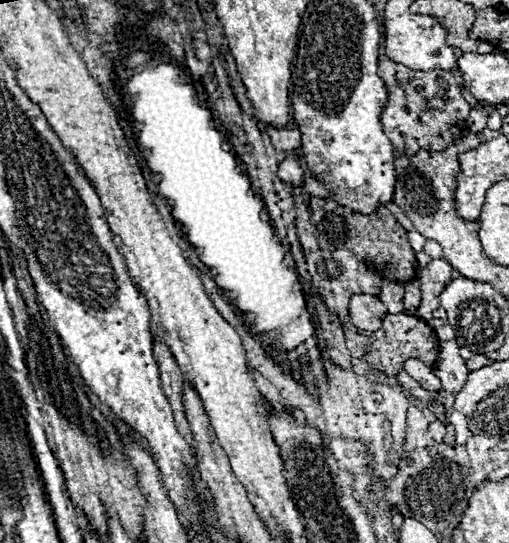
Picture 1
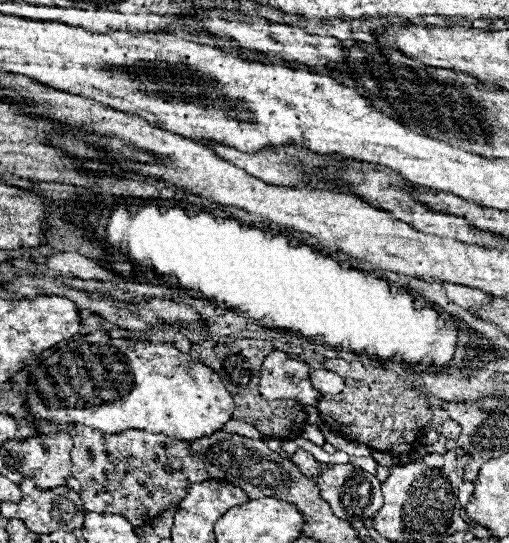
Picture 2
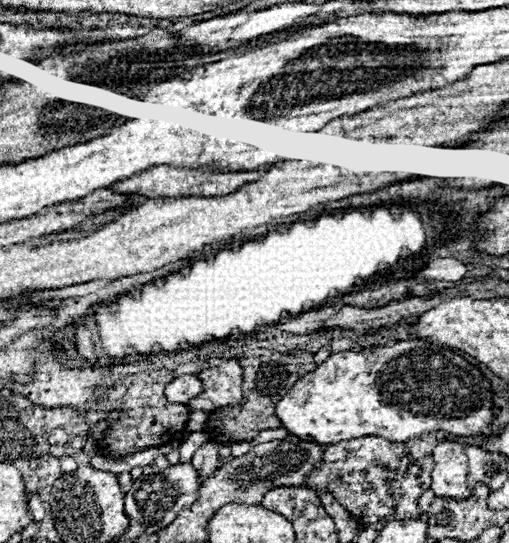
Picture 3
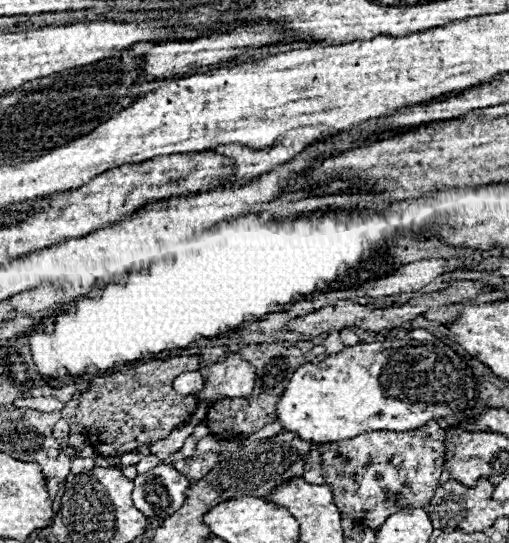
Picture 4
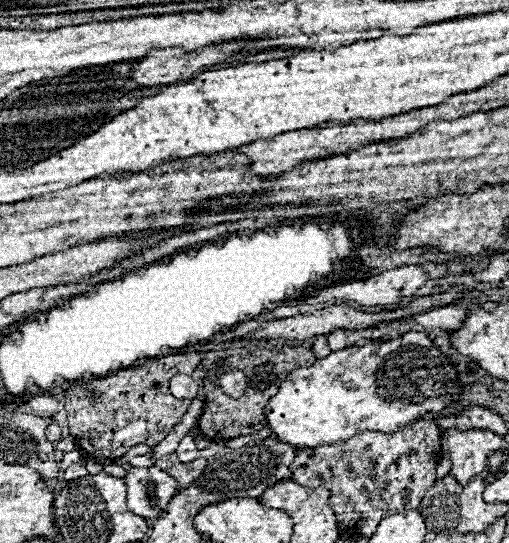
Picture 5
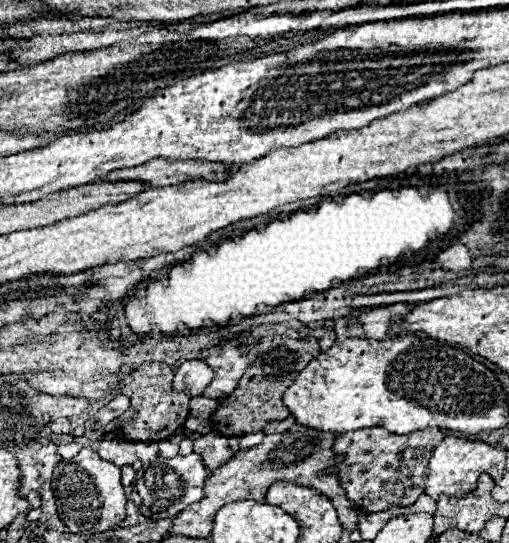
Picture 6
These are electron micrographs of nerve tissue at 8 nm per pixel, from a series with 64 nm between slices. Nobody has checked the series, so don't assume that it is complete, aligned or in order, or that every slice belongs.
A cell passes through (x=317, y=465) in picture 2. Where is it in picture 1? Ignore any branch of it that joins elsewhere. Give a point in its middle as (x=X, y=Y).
(x=433, y=276)

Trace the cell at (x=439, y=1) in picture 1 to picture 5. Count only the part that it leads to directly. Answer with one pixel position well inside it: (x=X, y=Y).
(x=448, y=509)

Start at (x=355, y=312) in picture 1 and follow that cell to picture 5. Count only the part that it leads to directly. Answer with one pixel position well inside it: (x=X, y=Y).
(x=181, y=386)

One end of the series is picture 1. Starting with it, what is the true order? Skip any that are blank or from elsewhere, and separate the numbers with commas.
1, 6, 3, 2, 4, 5

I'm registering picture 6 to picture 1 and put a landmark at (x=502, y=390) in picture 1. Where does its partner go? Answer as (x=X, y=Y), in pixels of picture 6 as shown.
(x=95, y=495)

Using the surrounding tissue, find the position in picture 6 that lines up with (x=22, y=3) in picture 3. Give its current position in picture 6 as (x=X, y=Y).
(x=20, y=10)

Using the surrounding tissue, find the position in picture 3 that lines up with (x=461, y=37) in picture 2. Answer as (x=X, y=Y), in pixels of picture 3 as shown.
(x=49, y=30)

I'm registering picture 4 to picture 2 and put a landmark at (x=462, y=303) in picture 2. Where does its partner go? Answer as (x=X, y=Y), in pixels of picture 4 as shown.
(x=52, y=302)

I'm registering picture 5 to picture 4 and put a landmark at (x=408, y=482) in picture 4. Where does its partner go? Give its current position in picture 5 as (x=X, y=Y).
(x=402, y=483)

